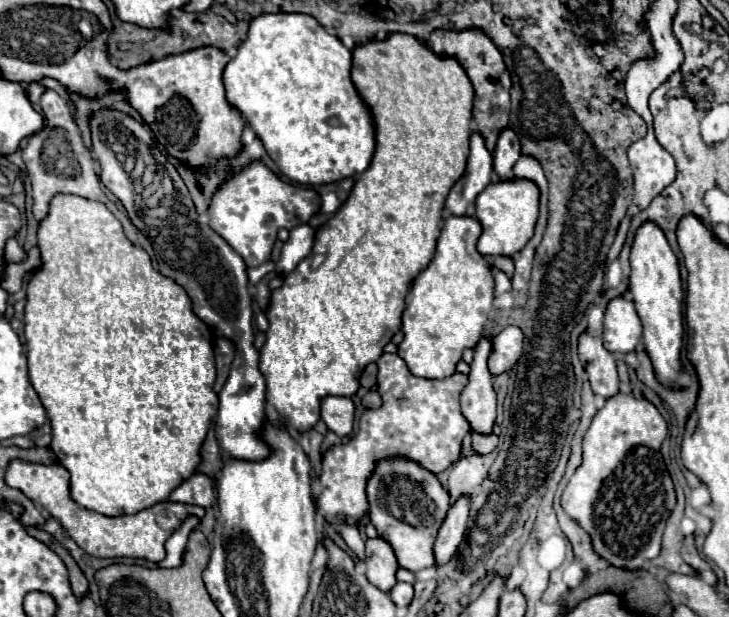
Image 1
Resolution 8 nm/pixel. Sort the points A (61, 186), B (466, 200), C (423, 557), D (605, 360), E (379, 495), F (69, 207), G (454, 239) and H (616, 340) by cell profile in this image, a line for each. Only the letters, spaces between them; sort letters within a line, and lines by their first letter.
A
B
C E
D
F
G
H

